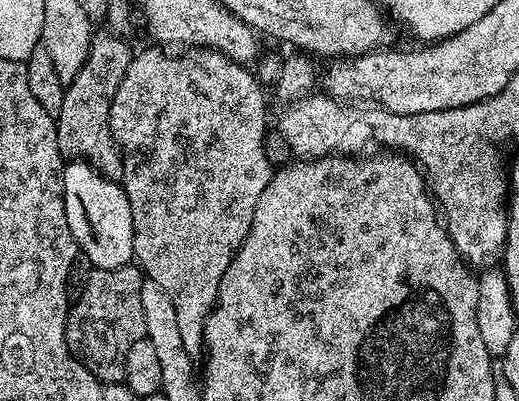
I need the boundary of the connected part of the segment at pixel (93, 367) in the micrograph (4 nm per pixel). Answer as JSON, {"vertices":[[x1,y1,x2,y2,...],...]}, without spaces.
{"vertices":[[138,267,104,271,87,284,79,301,67,313,67,345,92,374,104,384,123,384,127,378,125,358,133,342,144,339,145,314,141,311,141,286,145,277]]}

